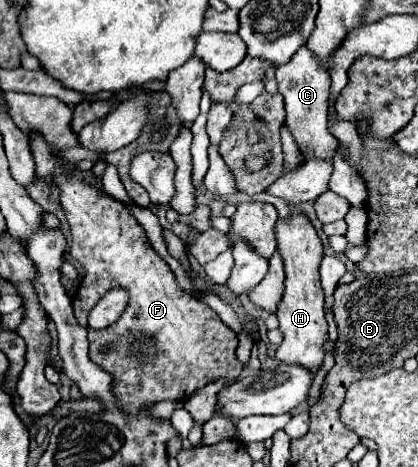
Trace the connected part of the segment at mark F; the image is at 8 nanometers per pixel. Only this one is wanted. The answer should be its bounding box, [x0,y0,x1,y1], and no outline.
[29,134,243,414]

